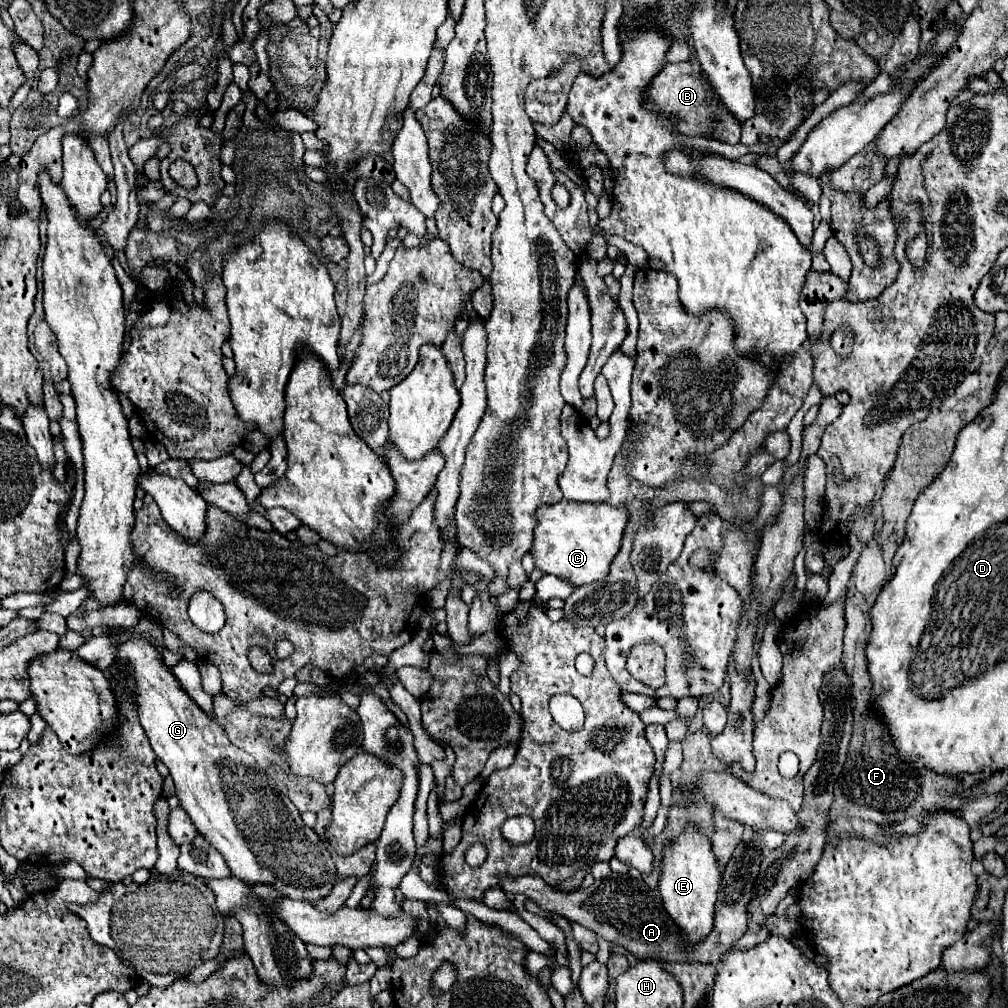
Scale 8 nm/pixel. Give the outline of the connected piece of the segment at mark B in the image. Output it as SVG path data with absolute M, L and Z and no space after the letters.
M678 62L678 64L664 66L662 72L658 72L646 86L642 106L656 116L664 116L664 118L672 120L680 134L704 136L704 132L710 132L710 118L716 118L716 120L720 120L716 124L716 128L712 130L712 134L716 138L720 138L728 144L736 144L740 140L740 124L732 118L732 114L728 110L724 110L720 106L720 102L716 102L712 88L706 82L704 72L698 62L694 62L694 64Z

